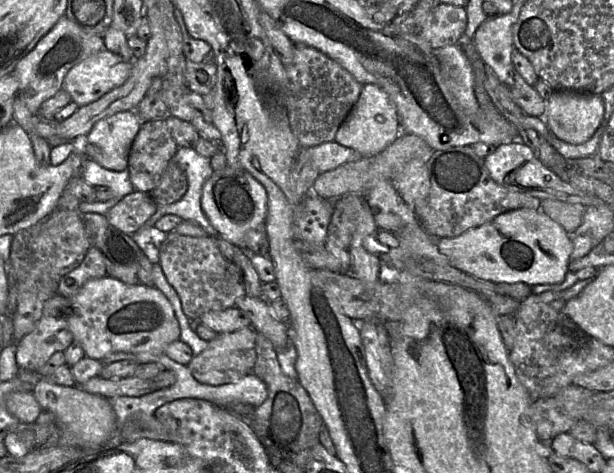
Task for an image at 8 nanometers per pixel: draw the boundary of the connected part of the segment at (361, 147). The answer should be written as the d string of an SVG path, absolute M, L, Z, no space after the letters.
M364 84L357 102L339 127L334 142L356 150L363 157L373 157L392 144L400 132L396 107L388 94L375 84Z

